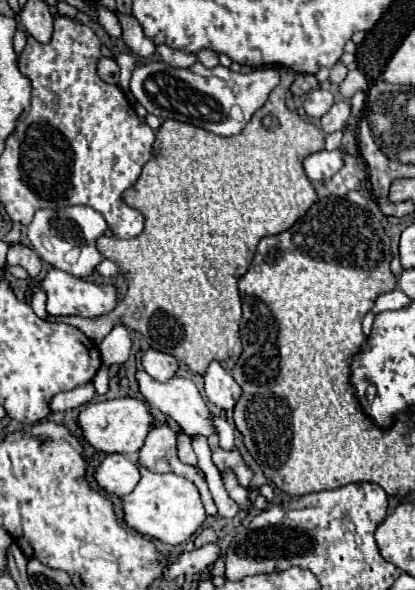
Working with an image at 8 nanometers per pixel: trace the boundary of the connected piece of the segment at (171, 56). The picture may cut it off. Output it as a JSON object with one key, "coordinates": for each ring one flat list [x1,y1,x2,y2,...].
{"coordinates":[[157,45,157,53,171,67,191,67,197,61,195,55,183,53,183,51,177,51,177,49,171,49,169,45]]}

